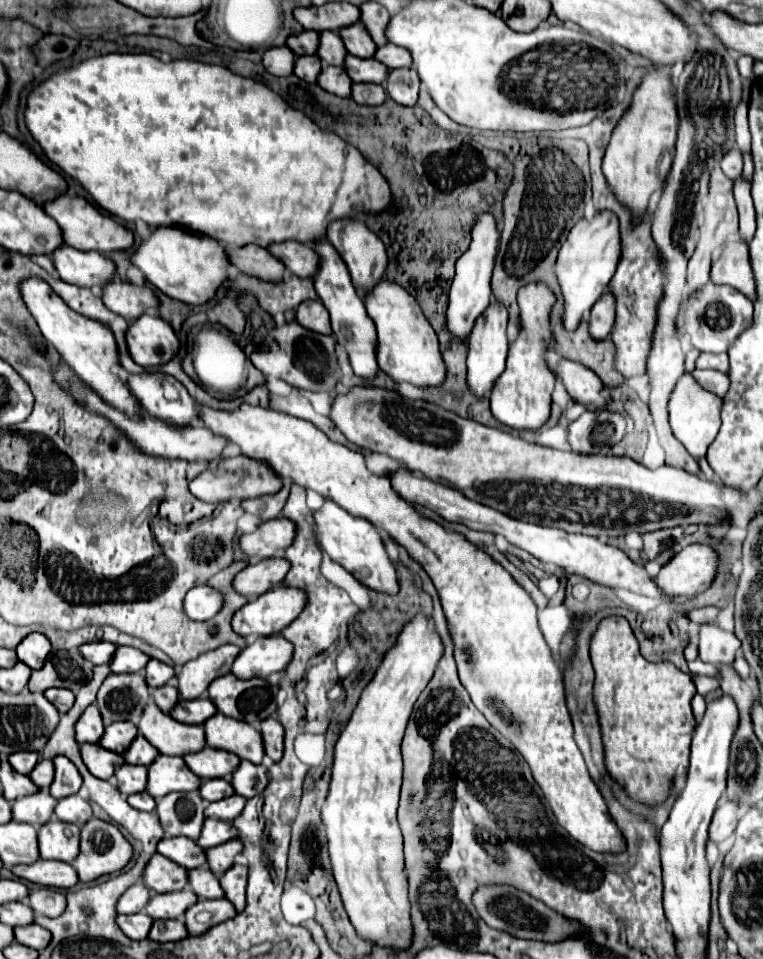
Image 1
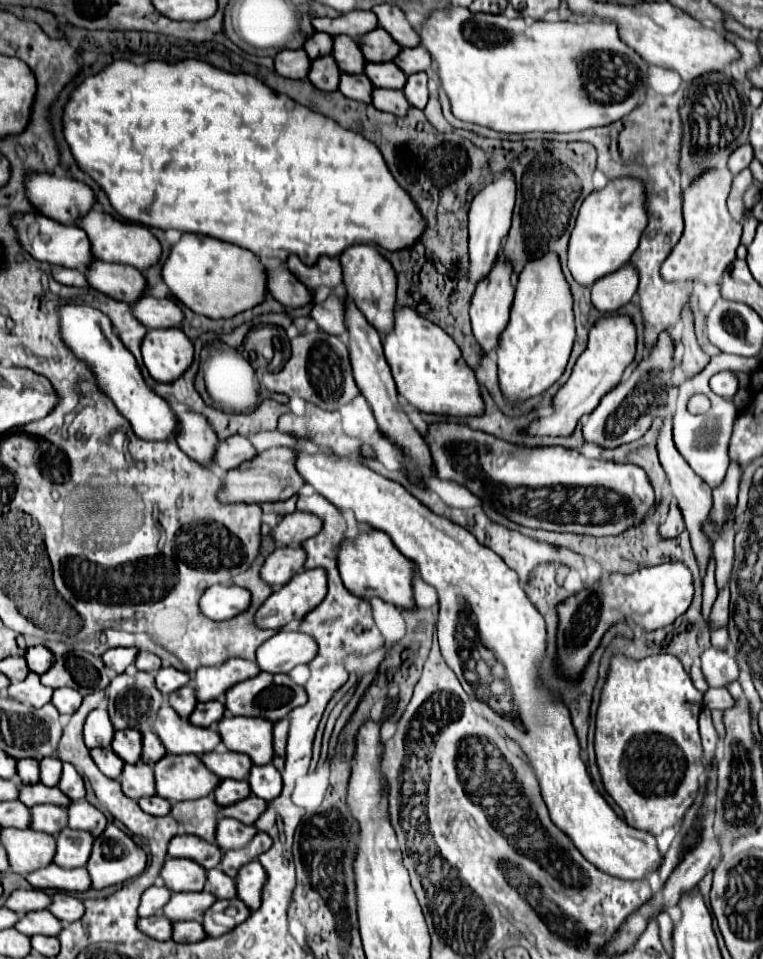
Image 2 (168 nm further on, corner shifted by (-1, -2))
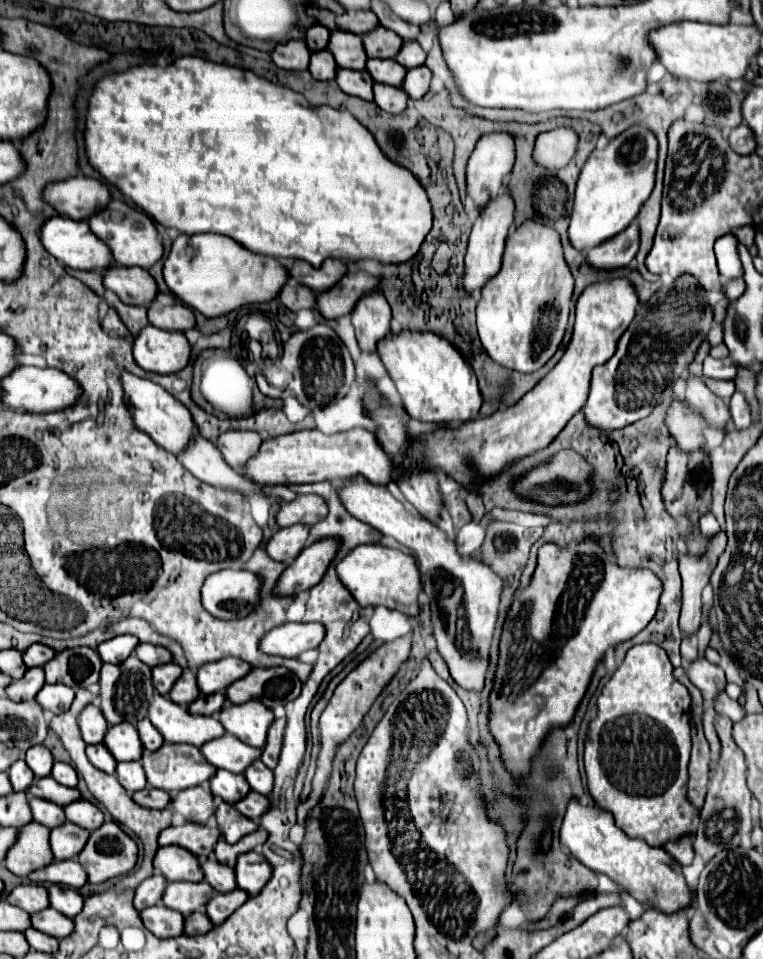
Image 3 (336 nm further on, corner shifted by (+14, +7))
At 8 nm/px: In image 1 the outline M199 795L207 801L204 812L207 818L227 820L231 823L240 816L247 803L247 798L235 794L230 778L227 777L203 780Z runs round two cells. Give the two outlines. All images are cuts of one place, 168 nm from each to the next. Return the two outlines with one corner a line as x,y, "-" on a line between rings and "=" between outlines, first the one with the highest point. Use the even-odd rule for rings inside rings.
227,777
203,780
202,787
199,789
199,795
202,795
207,803
218,802
218,800
234,795
234,793
230,778
=
235,794
226,797
218,802
207,803
204,814
207,818
216,818
218,820
227,820
233,822
235,818
240,816
243,808
246,807
247,798

